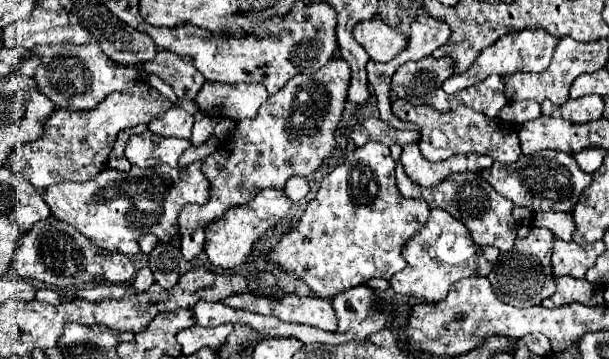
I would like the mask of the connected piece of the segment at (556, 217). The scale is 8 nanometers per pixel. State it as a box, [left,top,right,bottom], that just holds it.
[532,210,574,242]

